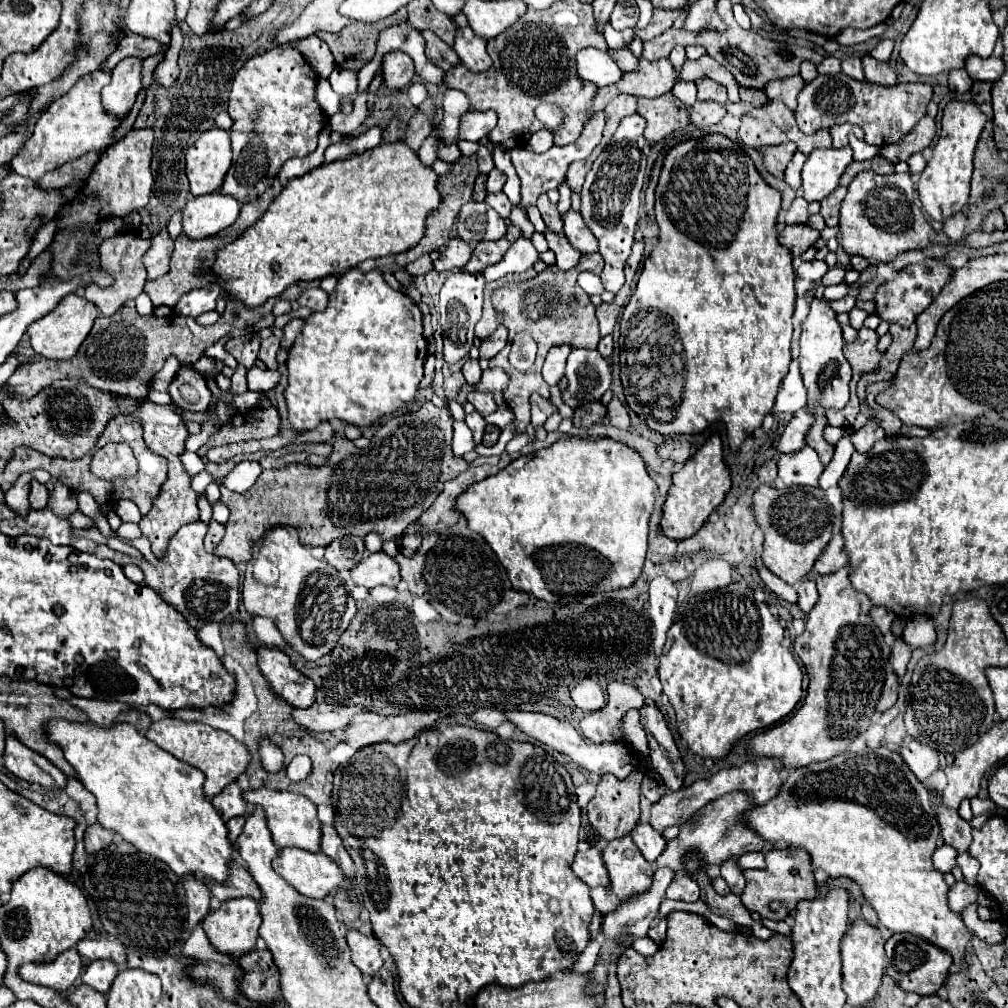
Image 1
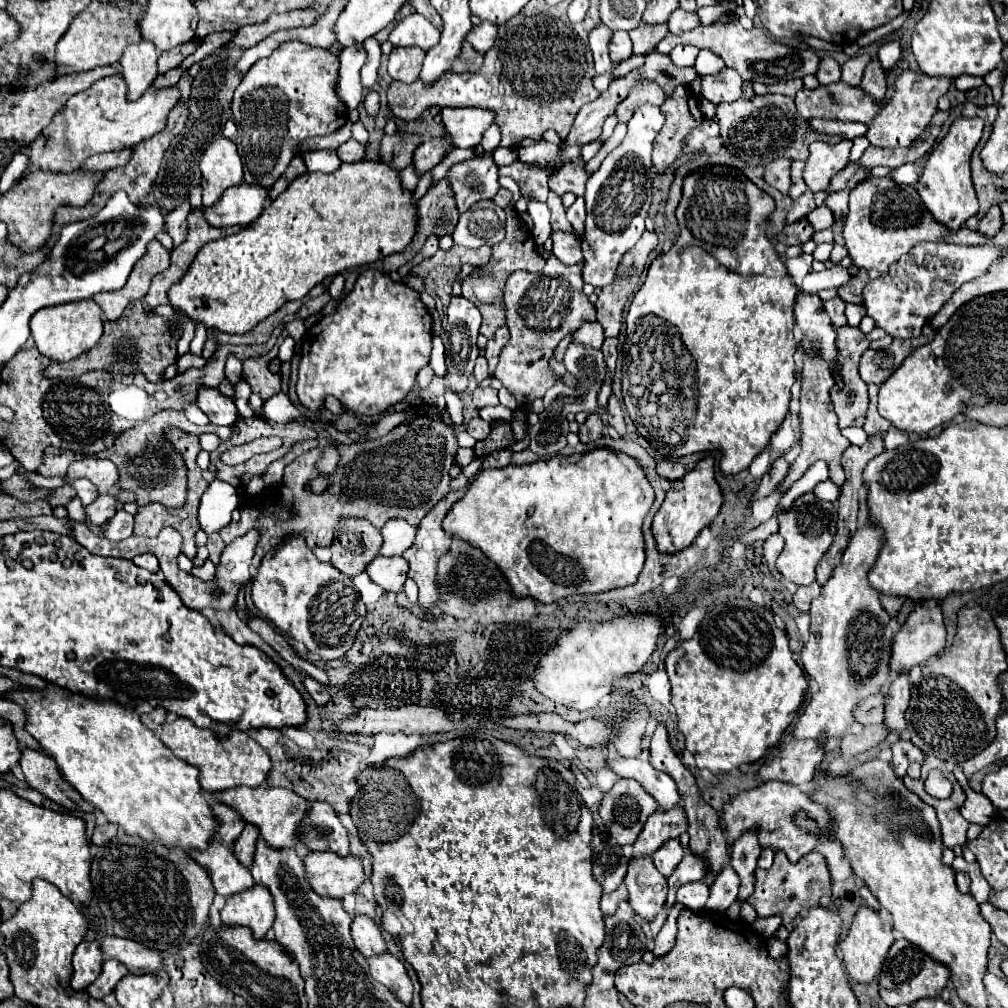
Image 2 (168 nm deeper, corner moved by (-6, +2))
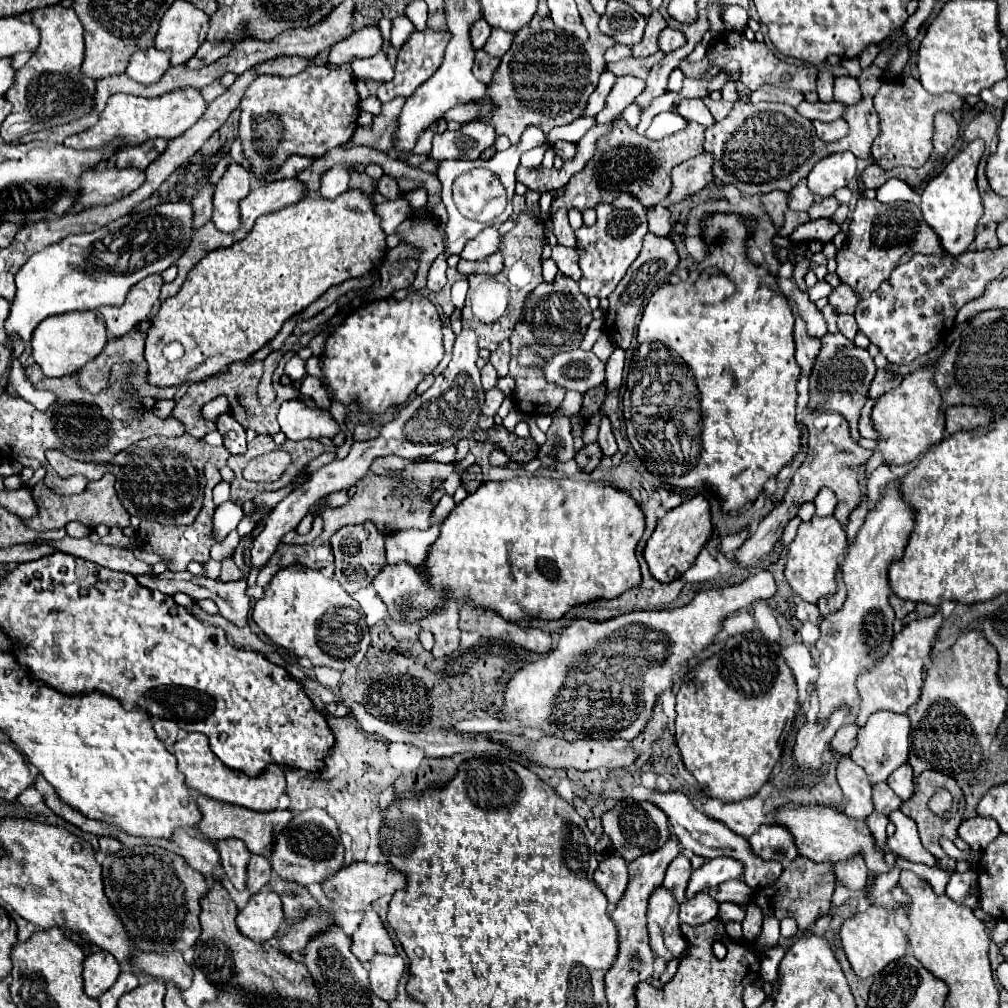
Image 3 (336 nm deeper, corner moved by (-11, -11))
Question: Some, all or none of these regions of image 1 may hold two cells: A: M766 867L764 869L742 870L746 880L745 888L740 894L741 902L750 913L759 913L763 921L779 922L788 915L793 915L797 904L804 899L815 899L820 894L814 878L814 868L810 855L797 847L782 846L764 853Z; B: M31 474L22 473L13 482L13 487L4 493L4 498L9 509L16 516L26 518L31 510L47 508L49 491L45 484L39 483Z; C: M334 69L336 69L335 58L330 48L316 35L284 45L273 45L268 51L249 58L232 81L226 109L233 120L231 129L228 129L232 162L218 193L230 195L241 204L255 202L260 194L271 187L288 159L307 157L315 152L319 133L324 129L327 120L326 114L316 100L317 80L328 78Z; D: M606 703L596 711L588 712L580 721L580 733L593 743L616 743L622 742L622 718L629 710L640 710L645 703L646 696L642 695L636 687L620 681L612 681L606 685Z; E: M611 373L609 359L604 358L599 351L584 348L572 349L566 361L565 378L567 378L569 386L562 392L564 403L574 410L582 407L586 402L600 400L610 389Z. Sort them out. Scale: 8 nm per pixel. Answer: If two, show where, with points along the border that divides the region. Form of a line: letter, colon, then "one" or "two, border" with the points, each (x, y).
A: one
B: two, border (32, 478), (30, 480), (28, 499), (33, 509)
C: two, border (287, 44), (292, 46), (306, 60), (318, 77)
D: one
E: one

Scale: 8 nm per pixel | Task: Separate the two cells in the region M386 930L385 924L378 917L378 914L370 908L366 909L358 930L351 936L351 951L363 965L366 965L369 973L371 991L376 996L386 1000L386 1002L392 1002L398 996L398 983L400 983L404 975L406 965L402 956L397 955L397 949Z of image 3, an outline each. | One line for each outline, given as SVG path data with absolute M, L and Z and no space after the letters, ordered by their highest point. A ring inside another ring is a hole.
M366 909L358 930L351 936L351 951L363 965L376 954L397 955L397 949L386 931L385 924L374 910Z
M376 954L366 964L366 967L369 973L371 991L386 1002L396 1000L398 983L400 983L406 968L402 956Z

